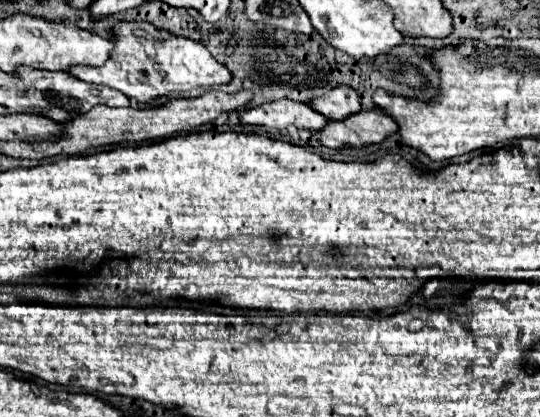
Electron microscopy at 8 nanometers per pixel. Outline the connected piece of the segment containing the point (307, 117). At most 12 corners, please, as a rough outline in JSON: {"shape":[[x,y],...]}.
{"shape":[[276,100],[242,110],[244,124],[318,132],[328,124],[308,104]]}

